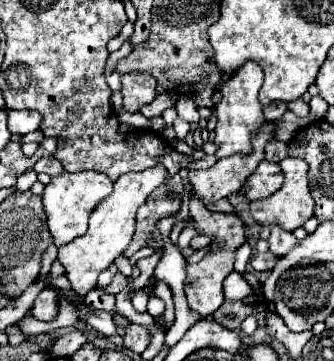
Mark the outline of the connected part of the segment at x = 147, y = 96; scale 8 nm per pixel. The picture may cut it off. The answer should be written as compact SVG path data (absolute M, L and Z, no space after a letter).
M130 73L122 77L122 97L124 109L130 113L138 113L144 105L152 103L156 93L156 79L146 73Z

